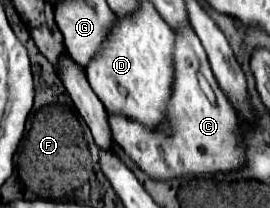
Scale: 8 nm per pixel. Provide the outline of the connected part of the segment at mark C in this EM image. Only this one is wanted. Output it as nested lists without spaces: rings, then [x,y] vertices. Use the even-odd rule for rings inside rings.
[[[188,27],[176,35],[176,79],[170,99],[170,123],[170,131],[162,135],[152,129],[142,129],[142,125],[134,125],[134,121],[126,121],[124,117],[110,115],[114,141],[154,181],[170,181],[182,175],[230,173],[248,165],[244,135],[236,111],[218,87],[200,39]],[[202,79],[214,93],[212,101]]]

